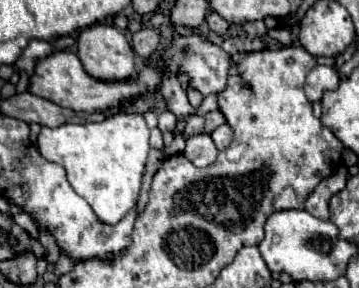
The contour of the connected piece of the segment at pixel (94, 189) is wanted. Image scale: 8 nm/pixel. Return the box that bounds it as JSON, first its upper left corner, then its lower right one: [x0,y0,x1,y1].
[37,113,149,225]

